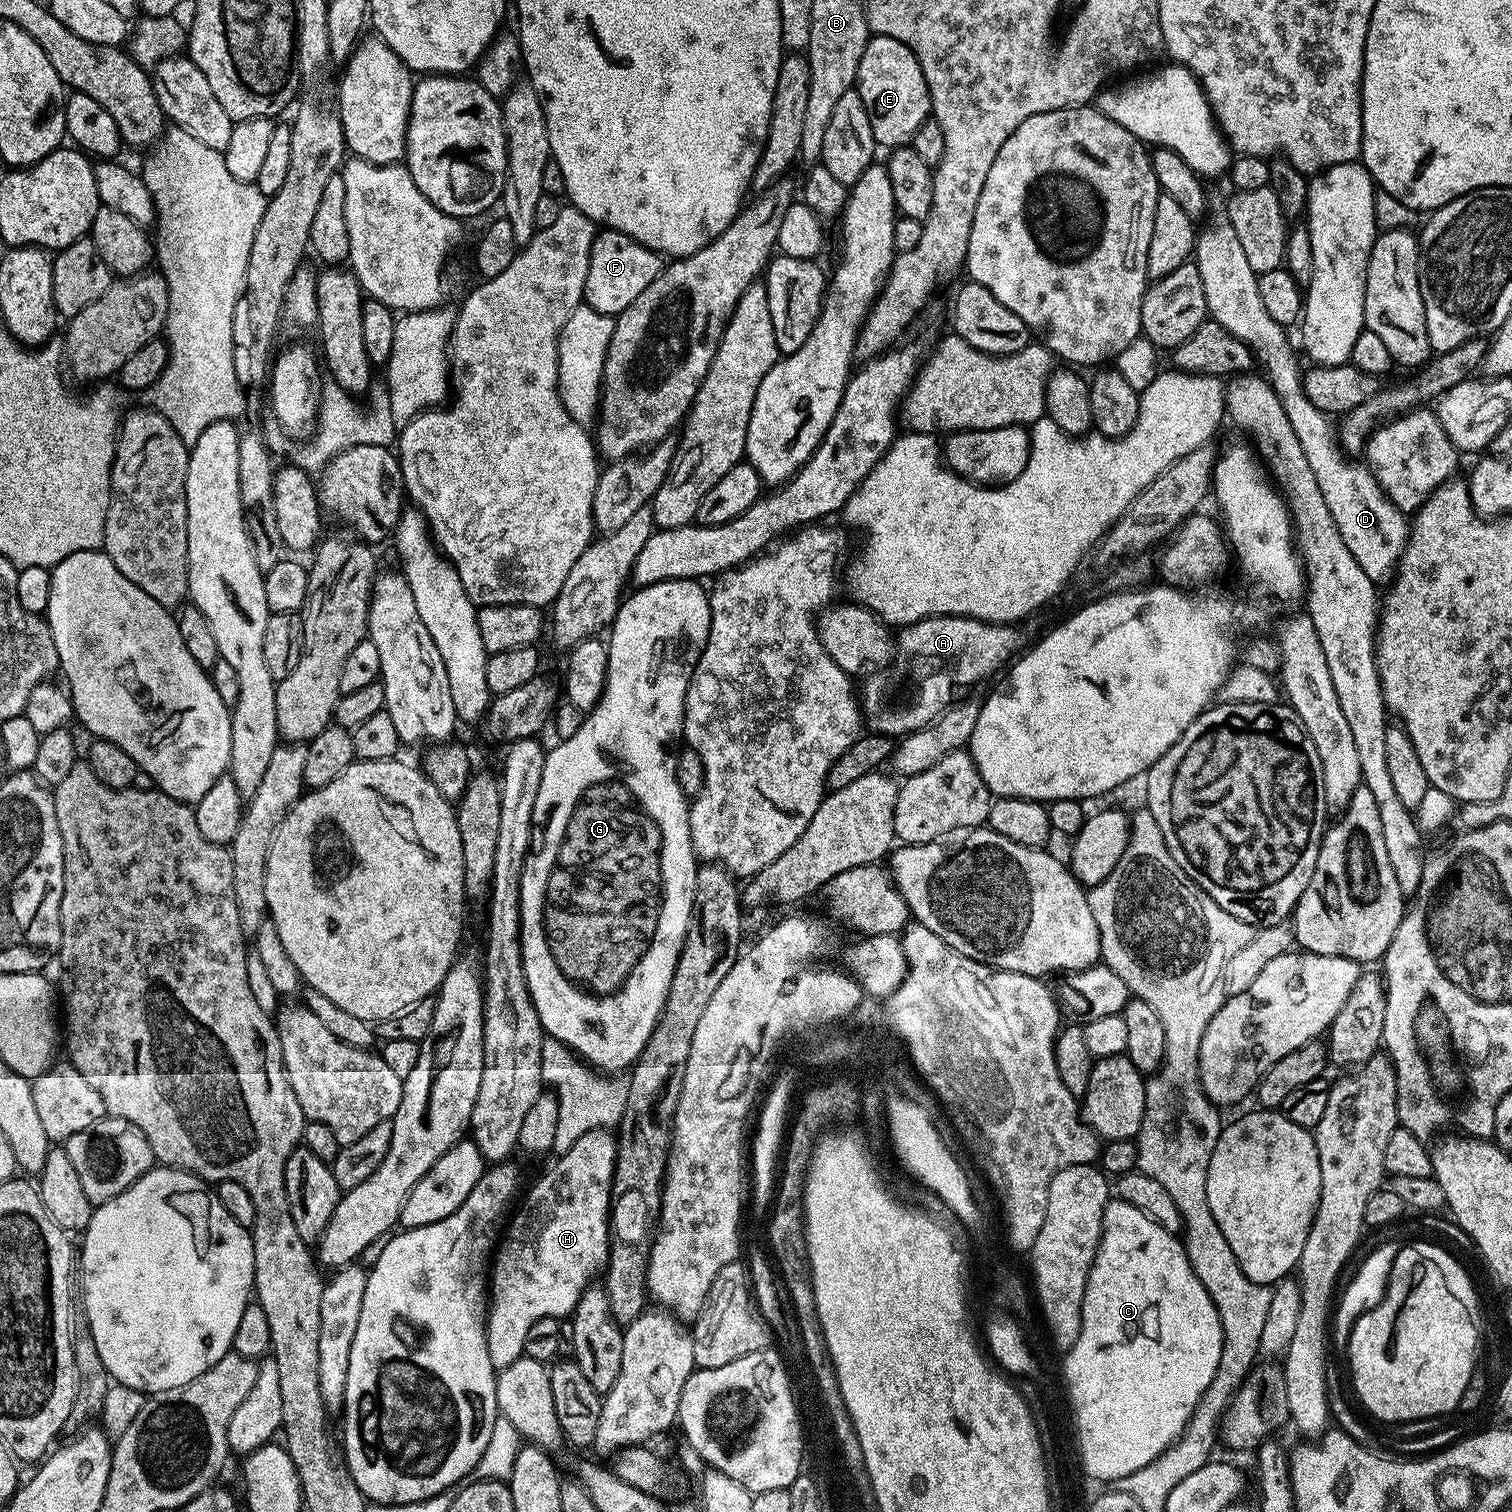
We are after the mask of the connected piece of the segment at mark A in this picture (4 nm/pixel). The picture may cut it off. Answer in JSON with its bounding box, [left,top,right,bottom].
[863,616,1020,738]

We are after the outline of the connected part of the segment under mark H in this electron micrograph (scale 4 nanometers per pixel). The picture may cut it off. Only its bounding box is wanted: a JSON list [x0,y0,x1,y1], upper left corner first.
[486,1130,616,1370]

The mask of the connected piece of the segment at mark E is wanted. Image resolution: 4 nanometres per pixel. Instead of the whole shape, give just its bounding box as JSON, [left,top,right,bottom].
[854,35,932,149]

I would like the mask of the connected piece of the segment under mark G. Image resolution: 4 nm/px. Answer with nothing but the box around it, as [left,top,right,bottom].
[520,580,712,1074]

